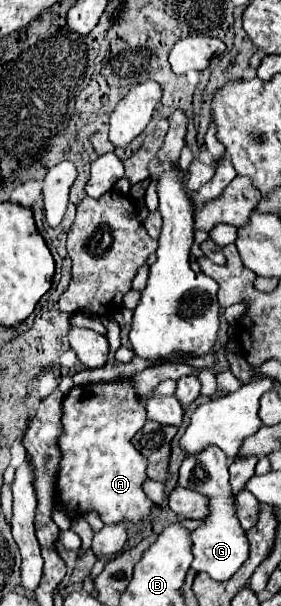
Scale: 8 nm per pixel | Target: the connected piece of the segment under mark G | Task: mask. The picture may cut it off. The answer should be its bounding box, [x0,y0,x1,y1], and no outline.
[179,445,249,581]

